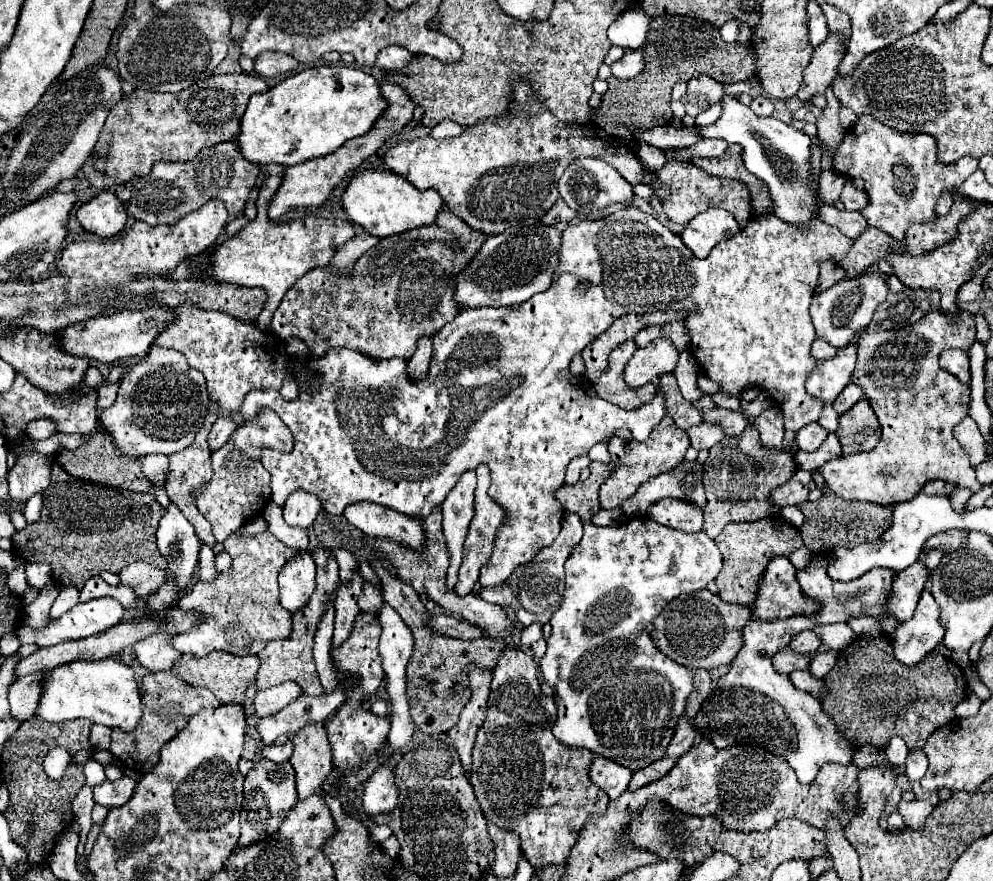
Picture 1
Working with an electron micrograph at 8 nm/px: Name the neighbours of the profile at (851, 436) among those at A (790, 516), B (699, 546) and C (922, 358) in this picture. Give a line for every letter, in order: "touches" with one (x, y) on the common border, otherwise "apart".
A: apart
B: apart
C: touches (879, 427)

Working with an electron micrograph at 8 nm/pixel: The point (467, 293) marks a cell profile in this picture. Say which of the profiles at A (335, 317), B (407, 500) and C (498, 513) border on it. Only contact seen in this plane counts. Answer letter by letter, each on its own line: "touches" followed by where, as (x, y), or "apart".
A: touches (461, 270)
B: touches (532, 295)
C: apart

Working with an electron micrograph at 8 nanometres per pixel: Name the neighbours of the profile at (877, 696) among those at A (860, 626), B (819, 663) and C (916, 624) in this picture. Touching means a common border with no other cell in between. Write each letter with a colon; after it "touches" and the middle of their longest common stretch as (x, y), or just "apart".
A: touches (870, 636)
B: touches (832, 667)
C: touches (902, 662)

